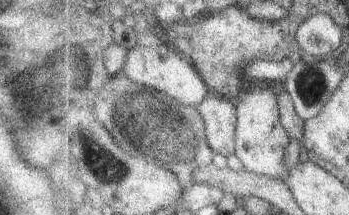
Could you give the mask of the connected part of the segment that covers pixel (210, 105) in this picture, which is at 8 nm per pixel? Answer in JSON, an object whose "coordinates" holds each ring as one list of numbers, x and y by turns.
{"coordinates":[[211,93,196,107,204,117,205,133,215,153,231,156,236,151,237,106,220,94]]}

